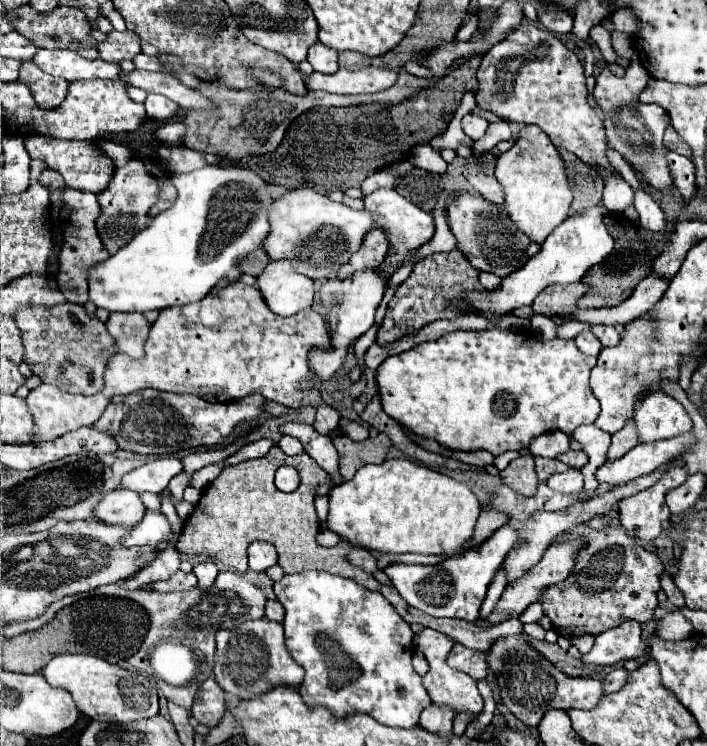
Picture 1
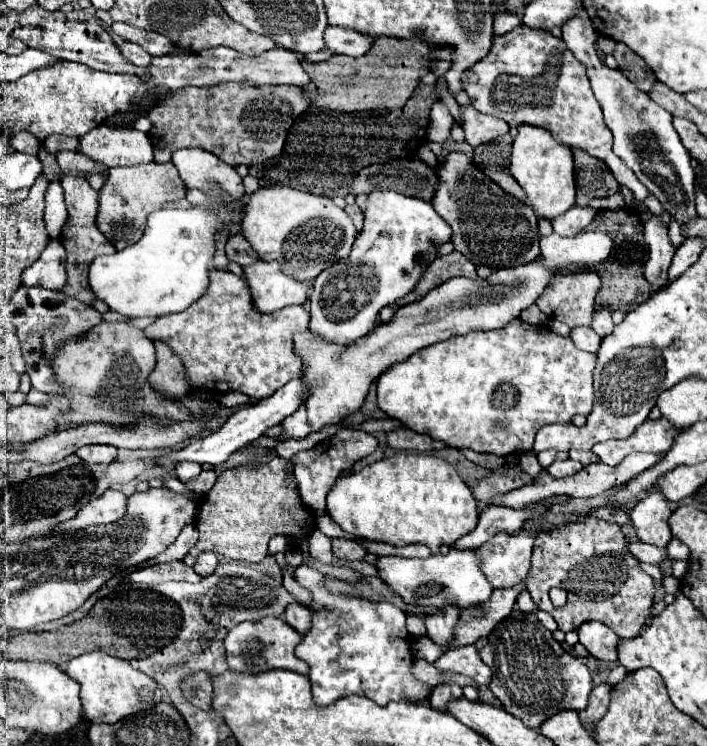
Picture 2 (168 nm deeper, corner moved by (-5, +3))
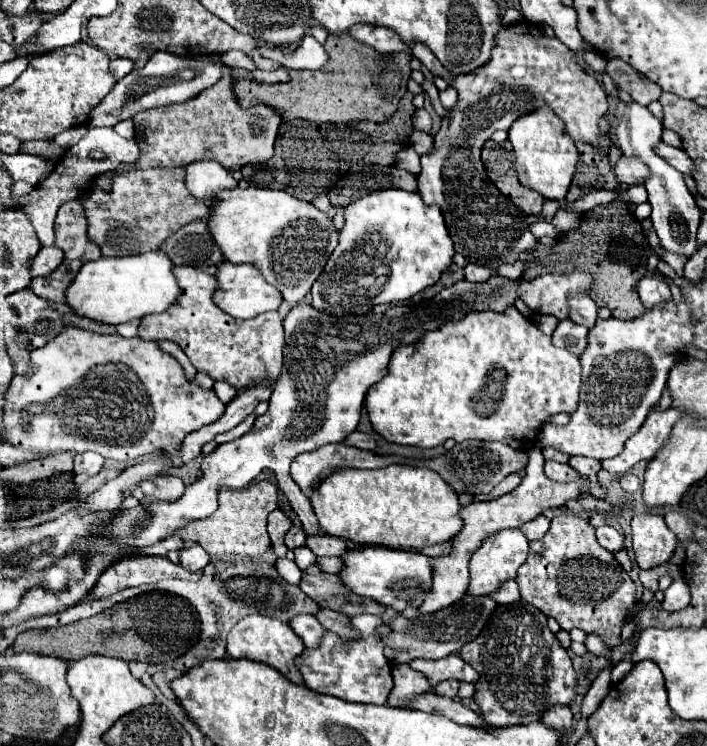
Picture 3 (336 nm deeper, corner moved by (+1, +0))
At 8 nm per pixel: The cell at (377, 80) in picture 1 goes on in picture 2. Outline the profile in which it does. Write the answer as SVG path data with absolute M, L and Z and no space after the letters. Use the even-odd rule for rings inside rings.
M217 46L213 50L201 52L201 54L165 54L153 58L151 66L151 78L153 82L145 82L153 88L185 88L185 86L211 86L217 82L243 82L243 84L293 84L293 86L307 86L311 82L311 76L303 70L301 60L297 54L285 50L285 48L273 48L261 56L245 56L237 50Z

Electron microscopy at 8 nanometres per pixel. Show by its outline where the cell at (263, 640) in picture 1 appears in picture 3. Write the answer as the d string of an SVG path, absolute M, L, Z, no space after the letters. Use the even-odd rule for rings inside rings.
M247 615L241 619L233 631L227 637L227 653L231 659L255 659L261 663L267 663L269 667L275 667L279 673L283 673L285 679L291 683L303 683L303 677L299 669L295 669L295 657L303 653L305 645L303 639L283 621L267 617L267 615Z

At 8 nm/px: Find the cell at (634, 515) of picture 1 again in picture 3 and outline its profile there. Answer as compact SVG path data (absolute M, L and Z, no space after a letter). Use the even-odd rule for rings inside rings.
M653 513L635 515L631 529L635 561L641 569L653 569L671 561L679 541L675 533L665 525L663 517Z

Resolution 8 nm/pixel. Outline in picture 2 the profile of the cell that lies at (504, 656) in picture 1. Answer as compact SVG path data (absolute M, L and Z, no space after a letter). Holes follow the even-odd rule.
M515 610L493 628L479 654L493 670L493 680L489 684L491 692L501 700L503 708L515 718L521 718L525 726L539 728L553 714L563 710L579 712L587 708L587 698L593 690L587 666L577 658L571 660L571 654L561 650L561 644L535 614L521 614Z

